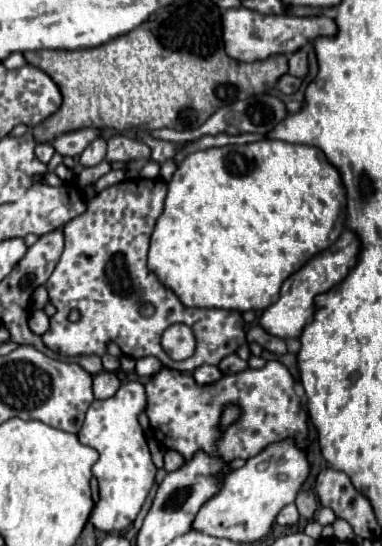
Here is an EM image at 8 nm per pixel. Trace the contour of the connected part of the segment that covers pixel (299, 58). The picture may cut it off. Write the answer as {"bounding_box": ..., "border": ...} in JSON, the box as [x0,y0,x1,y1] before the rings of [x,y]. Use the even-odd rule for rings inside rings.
{"bounding_box":[288,49,308,77],"border":[[[300,49],[300,51],[292,53],[290,59],[288,59],[288,65],[290,65],[290,71],[288,71],[290,75],[304,77],[308,73],[308,55],[306,55],[306,51]]]}

